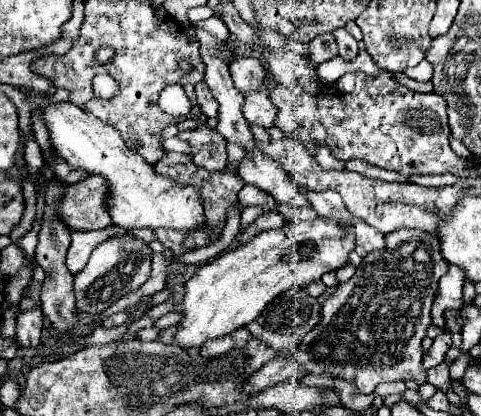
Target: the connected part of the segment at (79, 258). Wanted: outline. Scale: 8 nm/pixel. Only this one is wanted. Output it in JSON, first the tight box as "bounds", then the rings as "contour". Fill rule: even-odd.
{"bounds":[66,225,124,273],"contour":[[[114,225],[102,231],[72,231],[72,243],[68,249],[68,259],[66,259],[68,271],[78,273],[88,263],[92,249],[104,239],[108,239],[110,235],[124,235],[124,231]]]}

